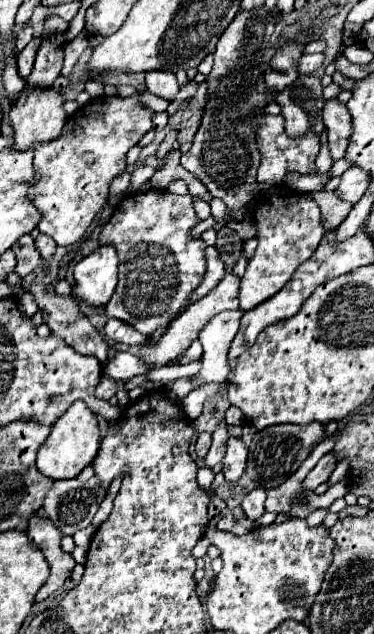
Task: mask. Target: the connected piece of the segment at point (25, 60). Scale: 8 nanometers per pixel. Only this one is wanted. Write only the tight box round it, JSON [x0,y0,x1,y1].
[17,38,41,78]

